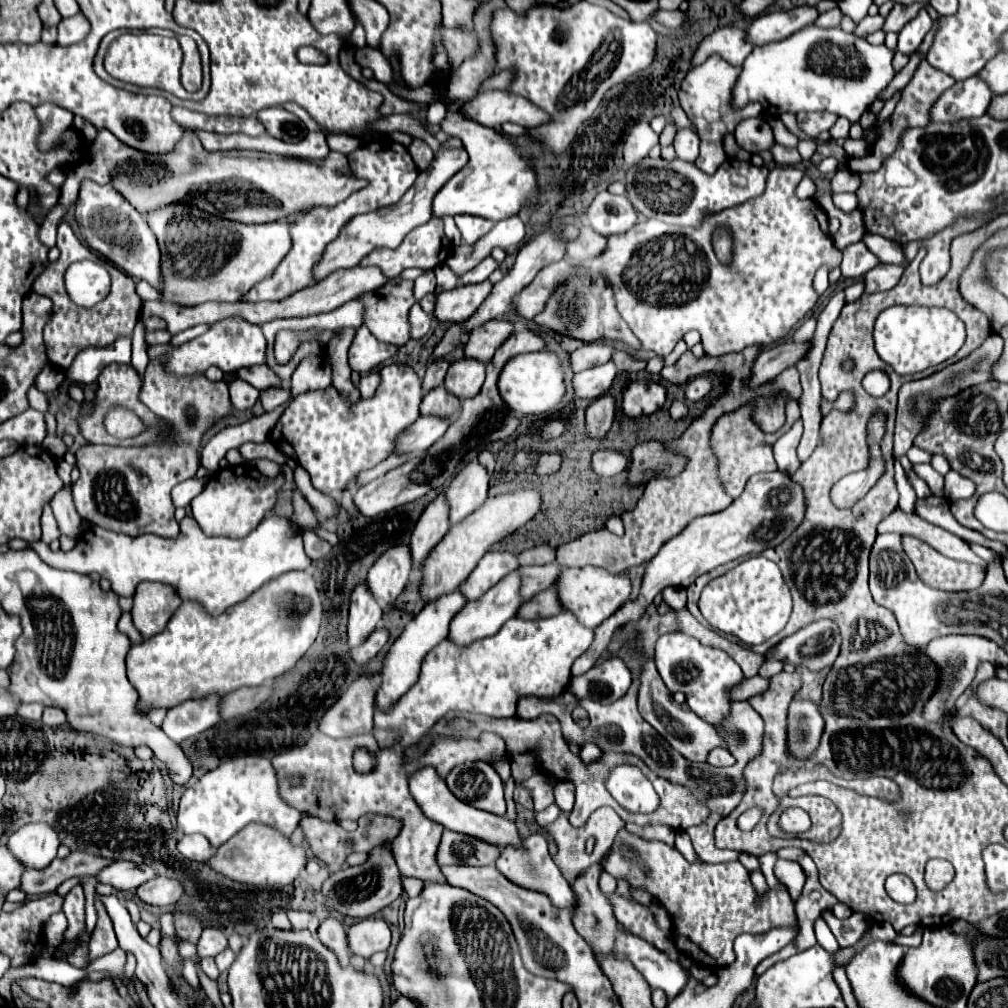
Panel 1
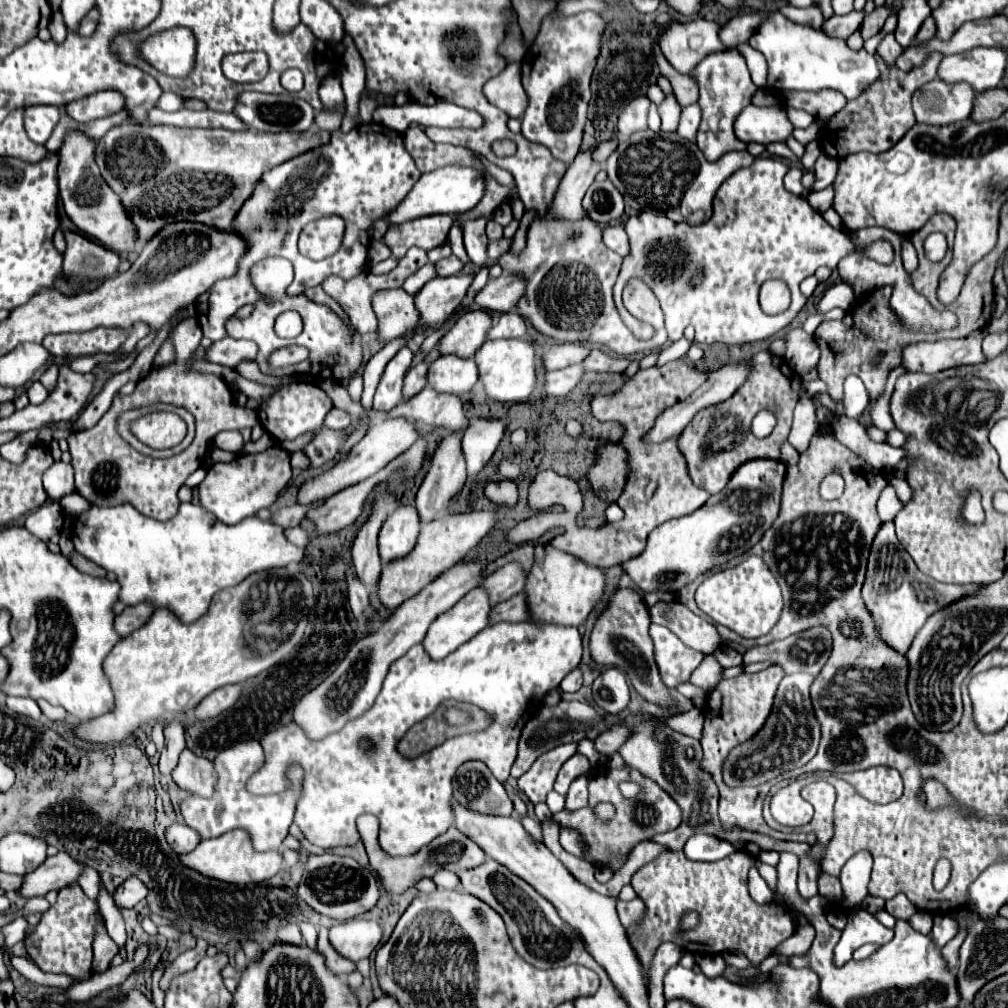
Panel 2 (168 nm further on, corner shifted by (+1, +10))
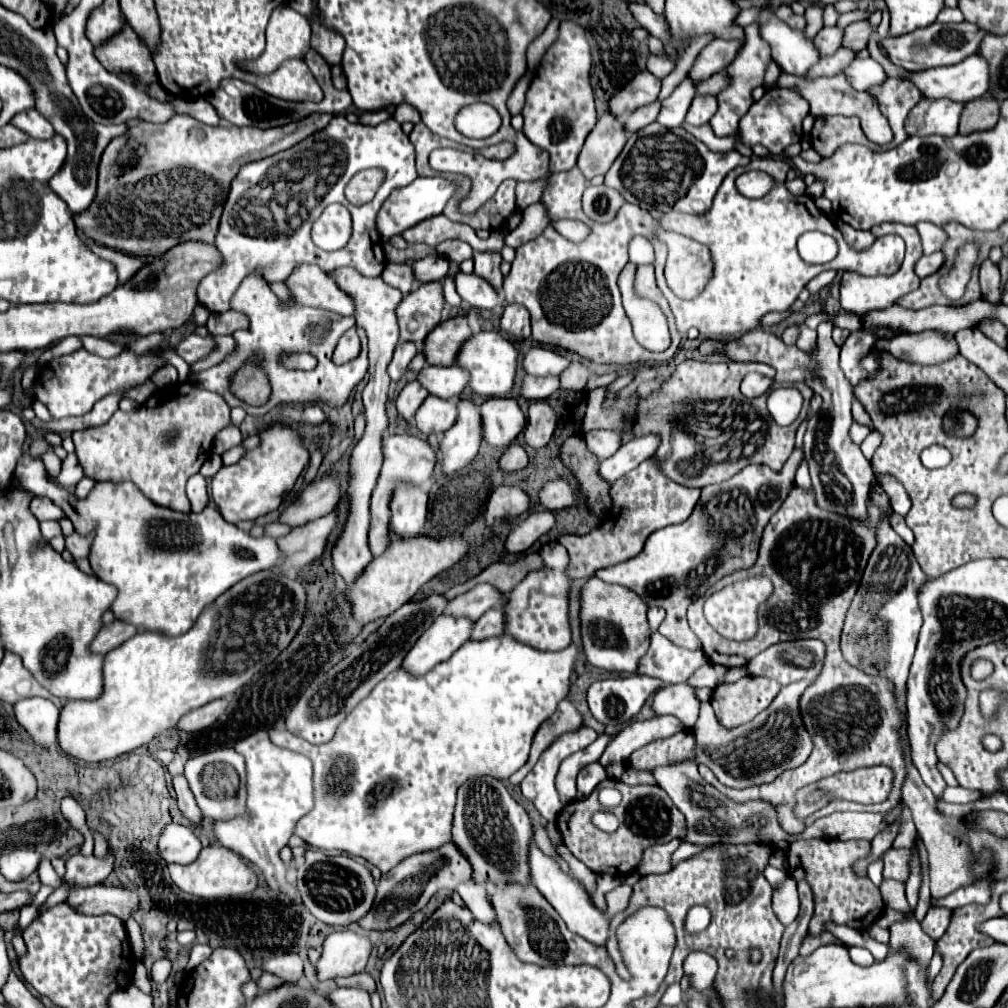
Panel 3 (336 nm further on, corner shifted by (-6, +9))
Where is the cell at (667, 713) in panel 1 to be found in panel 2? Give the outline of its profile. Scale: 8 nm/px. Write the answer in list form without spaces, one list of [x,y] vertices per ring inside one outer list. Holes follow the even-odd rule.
[[[618,587],[610,597],[606,609],[596,619],[592,633],[590,633],[590,655],[594,663],[604,667],[620,667],[626,671],[630,683],[638,691],[638,695],[646,697],[650,703],[658,703],[662,707],[672,707],[674,701],[666,689],[666,685],[660,681],[658,667],[654,663],[654,647],[652,639],[648,635],[650,627],[650,615],[646,611],[646,605],[642,597],[634,589],[622,589]]]

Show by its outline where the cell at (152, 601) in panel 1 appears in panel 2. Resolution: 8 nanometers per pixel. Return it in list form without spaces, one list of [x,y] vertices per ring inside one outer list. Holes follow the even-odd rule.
[[[140,603],[140,605],[134,605],[134,607],[126,607],[120,615],[116,615],[114,619],[114,629],[120,637],[126,637],[130,635],[132,631],[136,631],[138,627],[142,627],[150,615],[152,615],[152,607],[148,603]]]

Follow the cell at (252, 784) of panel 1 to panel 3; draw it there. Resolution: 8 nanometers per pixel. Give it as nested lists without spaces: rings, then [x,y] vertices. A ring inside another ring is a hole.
[[[255,732],[251,736],[247,736],[247,740],[241,740],[235,744],[235,750],[245,756],[245,764],[247,764],[247,808],[243,812],[243,816],[233,816],[231,820],[217,820],[211,824],[211,834],[213,838],[221,844],[227,846],[235,852],[239,852],[245,860],[249,860],[251,864],[255,864],[267,878],[269,886],[275,892],[285,894],[287,898],[293,898],[293,890],[289,888],[287,880],[285,880],[285,864],[279,858],[279,852],[283,846],[287,846],[289,838],[293,836],[295,824],[299,822],[301,816],[305,816],[307,812],[311,812],[313,808],[313,768],[311,768],[311,760],[307,760],[307,756],[285,750],[275,746],[269,740],[267,732]]]

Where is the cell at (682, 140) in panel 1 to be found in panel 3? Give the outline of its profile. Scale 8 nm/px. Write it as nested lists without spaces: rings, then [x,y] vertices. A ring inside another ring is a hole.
[[[695,96],[687,116],[685,116],[685,122],[691,124],[691,126],[703,126],[711,120],[711,116],[717,112],[717,100],[715,96]]]

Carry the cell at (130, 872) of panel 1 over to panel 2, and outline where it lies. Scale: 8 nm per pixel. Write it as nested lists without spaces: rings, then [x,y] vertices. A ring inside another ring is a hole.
[[[56,853],[54,857],[48,857],[36,871],[24,875],[24,881],[16,889],[16,893],[30,899],[46,895],[52,889],[60,891],[62,887],[76,883],[80,871],[80,861],[72,859],[68,853]]]

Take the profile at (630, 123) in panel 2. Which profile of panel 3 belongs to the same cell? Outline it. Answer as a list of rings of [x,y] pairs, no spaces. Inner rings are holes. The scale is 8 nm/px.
[[[639,72],[621,92],[617,92],[611,98],[611,112],[615,116],[619,114],[631,114],[641,106],[647,106],[657,100],[657,94],[661,90],[661,82],[655,80],[651,72]]]

